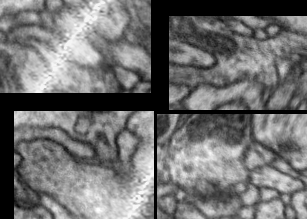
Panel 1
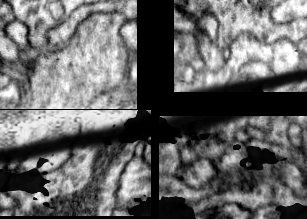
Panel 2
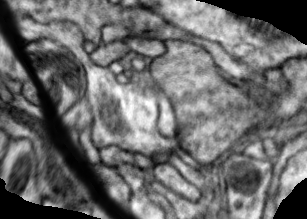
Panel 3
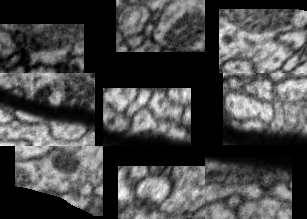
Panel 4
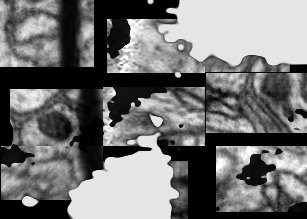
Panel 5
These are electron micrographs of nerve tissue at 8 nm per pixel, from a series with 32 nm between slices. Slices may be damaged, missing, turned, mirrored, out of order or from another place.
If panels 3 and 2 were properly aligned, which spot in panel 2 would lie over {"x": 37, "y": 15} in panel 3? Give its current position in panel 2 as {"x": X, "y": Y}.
{"x": 271, "y": 38}

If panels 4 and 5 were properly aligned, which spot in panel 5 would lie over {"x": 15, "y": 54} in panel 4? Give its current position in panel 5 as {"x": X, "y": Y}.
{"x": 43, "y": 189}

